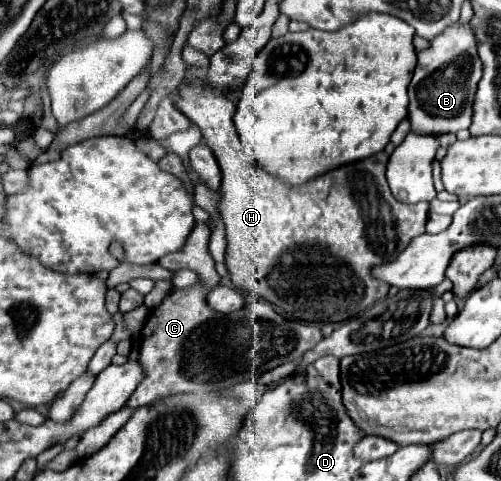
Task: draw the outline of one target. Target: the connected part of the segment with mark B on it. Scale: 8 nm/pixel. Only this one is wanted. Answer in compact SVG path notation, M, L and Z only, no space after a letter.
M470 23L450 25L440 37L430 41L430 47L416 51L416 69L408 87L412 133L442 135L470 127L476 85L482 77L482 61L476 51L476 37Z

